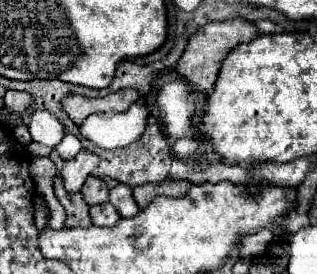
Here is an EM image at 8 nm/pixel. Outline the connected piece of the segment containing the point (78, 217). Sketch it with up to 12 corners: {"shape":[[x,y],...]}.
{"shape":[[61,175],[53,189],[67,213],[67,227],[91,225],[89,205],[81,193],[67,193]]}

